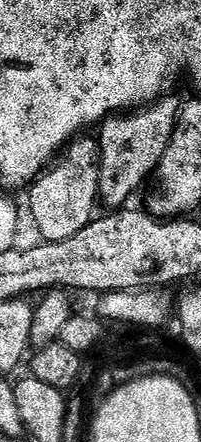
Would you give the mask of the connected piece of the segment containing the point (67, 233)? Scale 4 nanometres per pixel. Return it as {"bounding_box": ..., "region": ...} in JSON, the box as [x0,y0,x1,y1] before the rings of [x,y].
{"bounding_box":[27,135,101,241],"region":[[[81,135],[69,142],[49,168],[32,182],[27,189],[27,199],[42,232],[42,239],[62,241],[71,239],[94,220],[93,208],[99,205],[99,171],[101,147],[89,135]]]}

